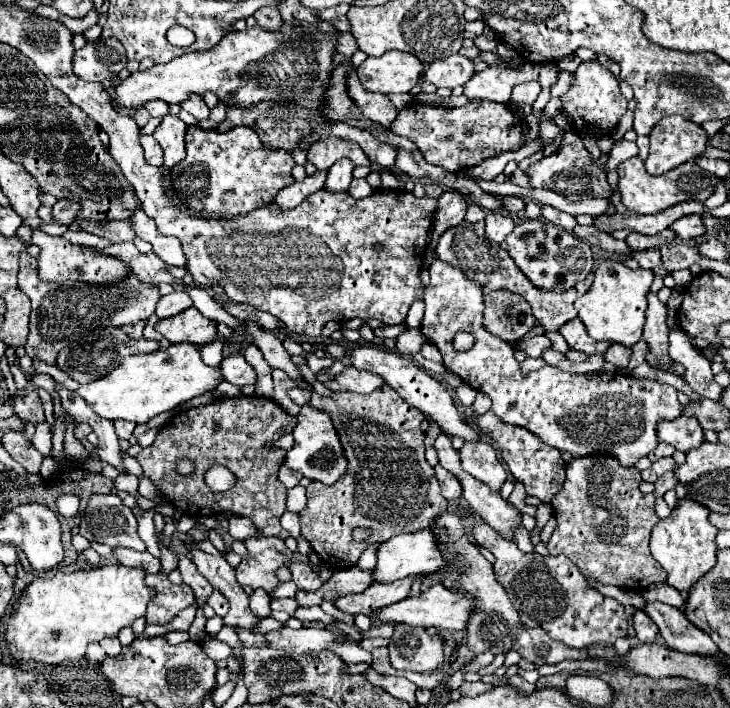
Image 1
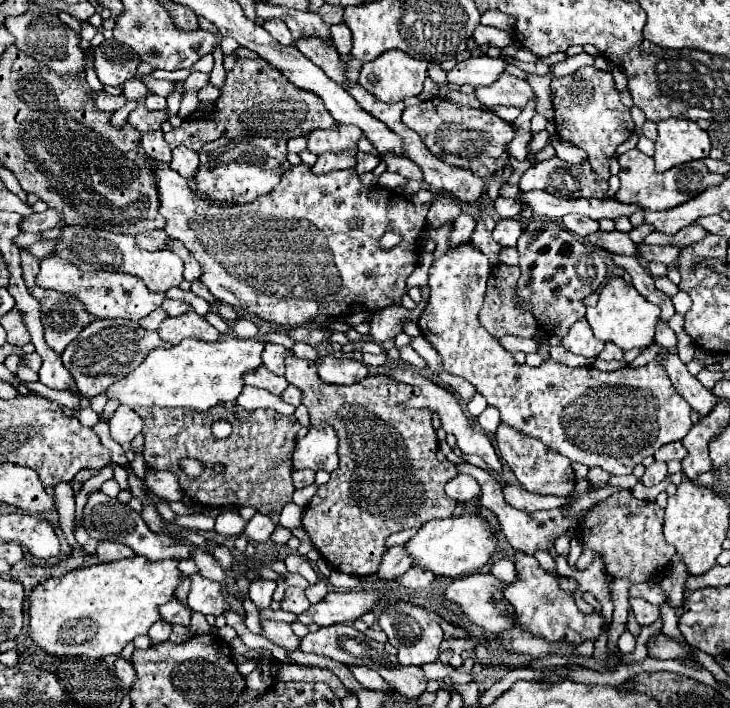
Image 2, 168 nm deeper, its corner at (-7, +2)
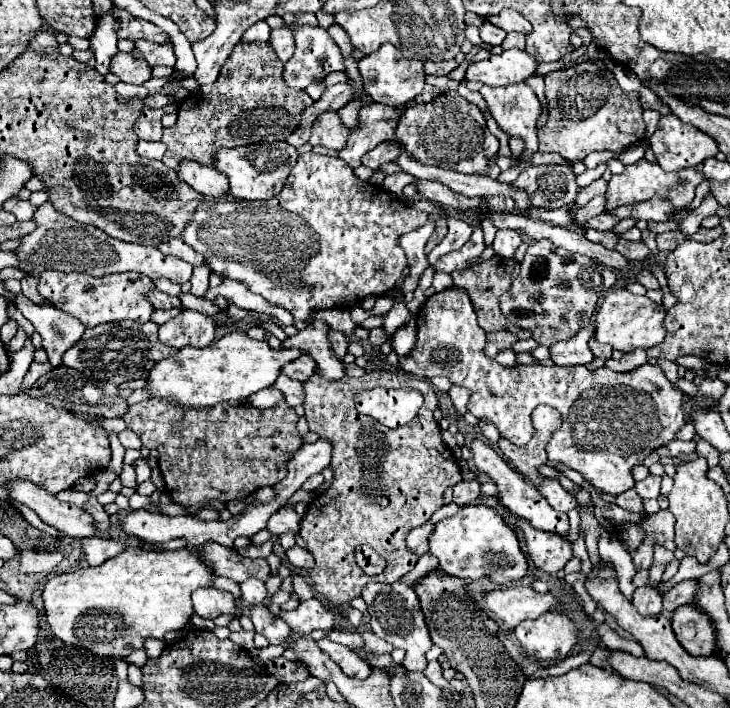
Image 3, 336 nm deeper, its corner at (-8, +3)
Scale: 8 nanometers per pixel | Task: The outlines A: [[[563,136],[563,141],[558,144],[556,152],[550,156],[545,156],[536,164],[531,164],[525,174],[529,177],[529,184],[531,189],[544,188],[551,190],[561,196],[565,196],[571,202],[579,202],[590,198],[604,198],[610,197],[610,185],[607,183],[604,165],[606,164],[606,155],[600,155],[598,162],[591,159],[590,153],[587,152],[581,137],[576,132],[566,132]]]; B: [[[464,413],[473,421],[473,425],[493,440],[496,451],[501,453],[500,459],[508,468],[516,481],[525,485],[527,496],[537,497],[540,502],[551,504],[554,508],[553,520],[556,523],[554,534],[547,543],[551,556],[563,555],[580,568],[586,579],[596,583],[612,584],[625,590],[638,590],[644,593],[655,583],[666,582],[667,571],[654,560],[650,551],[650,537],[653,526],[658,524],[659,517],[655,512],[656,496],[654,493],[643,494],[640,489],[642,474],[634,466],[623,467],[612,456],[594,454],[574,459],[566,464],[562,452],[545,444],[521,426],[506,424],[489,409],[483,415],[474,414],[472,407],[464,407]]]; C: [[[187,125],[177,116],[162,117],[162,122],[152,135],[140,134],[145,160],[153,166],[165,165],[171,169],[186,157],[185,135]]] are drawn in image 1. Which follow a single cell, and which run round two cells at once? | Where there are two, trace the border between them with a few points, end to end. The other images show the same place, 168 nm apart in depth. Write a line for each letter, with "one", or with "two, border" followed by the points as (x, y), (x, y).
A: one
B: two, border (566, 464), (563, 485), (550, 503)
C: two, border (152, 135), (162, 151), (164, 164)

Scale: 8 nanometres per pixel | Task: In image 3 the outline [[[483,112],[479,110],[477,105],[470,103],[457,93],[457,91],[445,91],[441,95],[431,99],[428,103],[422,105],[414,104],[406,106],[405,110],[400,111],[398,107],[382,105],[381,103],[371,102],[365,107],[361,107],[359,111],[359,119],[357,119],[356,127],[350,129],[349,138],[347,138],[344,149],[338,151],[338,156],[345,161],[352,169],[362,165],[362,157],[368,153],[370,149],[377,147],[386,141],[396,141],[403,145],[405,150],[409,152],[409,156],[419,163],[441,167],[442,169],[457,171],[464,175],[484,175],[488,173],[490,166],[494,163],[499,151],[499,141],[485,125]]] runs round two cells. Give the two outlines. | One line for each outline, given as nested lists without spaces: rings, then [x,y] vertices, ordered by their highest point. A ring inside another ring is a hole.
[[[445,91],[422,105],[406,106],[396,129],[395,141],[419,163],[464,175],[488,173],[499,151],[499,141],[485,125],[483,112],[457,93]]]
[[[371,102],[361,107],[356,127],[350,129],[344,149],[338,156],[352,169],[362,165],[362,157],[370,149],[386,141],[395,141],[402,111],[398,107]]]

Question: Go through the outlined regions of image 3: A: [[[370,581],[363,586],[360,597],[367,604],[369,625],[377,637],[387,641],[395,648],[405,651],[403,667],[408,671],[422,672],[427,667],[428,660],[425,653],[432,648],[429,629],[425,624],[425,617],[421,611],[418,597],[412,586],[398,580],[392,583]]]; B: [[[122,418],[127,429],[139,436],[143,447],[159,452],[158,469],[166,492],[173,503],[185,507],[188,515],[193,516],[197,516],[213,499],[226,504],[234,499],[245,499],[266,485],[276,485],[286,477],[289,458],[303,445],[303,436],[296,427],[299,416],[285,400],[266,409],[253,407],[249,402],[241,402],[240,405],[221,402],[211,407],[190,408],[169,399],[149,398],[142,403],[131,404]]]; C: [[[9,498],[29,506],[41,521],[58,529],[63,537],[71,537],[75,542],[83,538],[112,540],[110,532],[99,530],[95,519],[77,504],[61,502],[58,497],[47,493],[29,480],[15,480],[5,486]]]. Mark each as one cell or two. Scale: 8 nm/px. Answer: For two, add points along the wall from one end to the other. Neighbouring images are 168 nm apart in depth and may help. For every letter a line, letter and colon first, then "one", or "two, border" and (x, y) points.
A: one
B: one
C: one

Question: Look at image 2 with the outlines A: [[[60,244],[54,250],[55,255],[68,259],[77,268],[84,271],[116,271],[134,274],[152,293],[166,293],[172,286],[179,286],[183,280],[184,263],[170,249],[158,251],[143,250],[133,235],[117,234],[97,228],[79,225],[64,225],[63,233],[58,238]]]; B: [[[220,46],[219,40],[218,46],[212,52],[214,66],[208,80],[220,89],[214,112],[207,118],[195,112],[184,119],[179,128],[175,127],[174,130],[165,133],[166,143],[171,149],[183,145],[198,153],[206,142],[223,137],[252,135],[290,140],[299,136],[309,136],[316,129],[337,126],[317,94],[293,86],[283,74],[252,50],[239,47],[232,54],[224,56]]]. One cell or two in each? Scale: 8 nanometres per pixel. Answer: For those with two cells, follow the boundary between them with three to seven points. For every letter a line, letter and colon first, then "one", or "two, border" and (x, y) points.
A: one
B: two, border (224, 56), (222, 65), (225, 70), (225, 78), (220, 89)

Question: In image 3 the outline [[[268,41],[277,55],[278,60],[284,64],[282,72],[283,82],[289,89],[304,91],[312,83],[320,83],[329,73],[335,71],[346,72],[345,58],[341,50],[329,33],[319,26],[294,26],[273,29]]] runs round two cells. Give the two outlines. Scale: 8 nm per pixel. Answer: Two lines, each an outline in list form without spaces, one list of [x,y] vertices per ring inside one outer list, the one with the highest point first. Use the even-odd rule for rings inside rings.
[[[284,26],[279,29],[273,29],[270,36],[268,42],[273,46],[278,60],[282,61],[282,64],[289,62],[296,48],[292,28]]]
[[[294,26],[292,33],[296,45],[295,52],[289,62],[284,64],[282,72],[283,82],[289,89],[304,91],[312,83],[323,82],[329,73],[346,72],[345,58],[325,29],[319,26]]]

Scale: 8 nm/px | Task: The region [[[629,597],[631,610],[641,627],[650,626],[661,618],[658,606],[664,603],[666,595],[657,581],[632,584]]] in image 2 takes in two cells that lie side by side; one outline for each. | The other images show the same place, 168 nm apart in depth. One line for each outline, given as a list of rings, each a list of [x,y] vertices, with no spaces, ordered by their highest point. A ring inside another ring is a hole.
[[[651,579],[648,582],[640,582],[640,584],[632,584],[629,589],[630,598],[642,598],[649,602],[649,604],[661,605],[665,601],[666,595],[662,591],[661,586],[657,581]]]
[[[629,598],[629,604],[631,605],[631,610],[634,612],[634,616],[636,616],[636,620],[638,624],[642,626],[650,626],[654,624],[661,618],[660,610],[657,605],[649,604],[648,601],[642,598]]]

